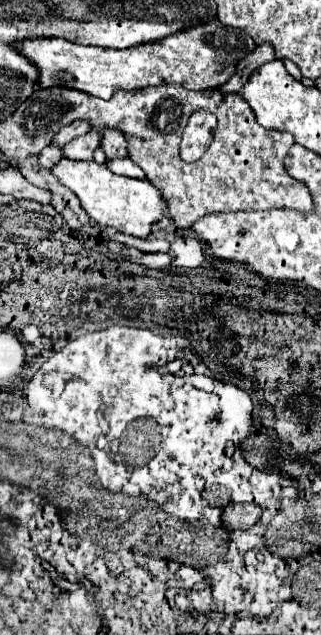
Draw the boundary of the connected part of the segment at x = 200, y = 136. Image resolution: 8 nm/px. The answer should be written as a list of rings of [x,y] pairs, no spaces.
[[[194,111],[188,117],[186,129],[180,141],[180,157],[184,163],[194,163],[206,153],[212,141],[214,129],[216,129],[216,117],[208,111]]]

